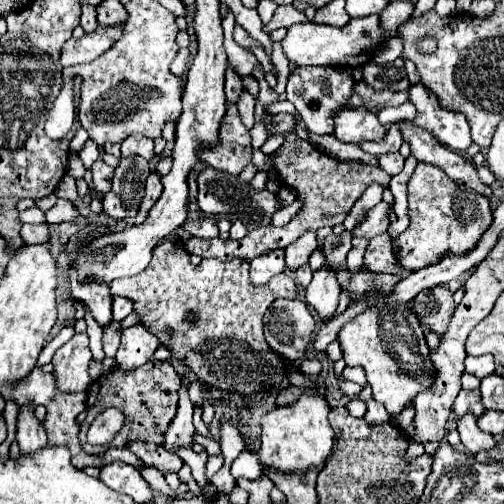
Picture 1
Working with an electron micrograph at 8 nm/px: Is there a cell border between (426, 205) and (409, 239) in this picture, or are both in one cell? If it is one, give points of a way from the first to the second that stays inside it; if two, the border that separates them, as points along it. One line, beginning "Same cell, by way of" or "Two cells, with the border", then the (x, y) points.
Same cell, by way of (425, 223)

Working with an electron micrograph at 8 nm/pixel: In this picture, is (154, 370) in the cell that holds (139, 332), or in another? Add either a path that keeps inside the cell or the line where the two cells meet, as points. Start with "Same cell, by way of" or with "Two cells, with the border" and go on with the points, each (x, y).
Two cells, with the border (116, 366), (119, 366), (122, 370), (135, 370), (137, 367), (143, 366), (144, 364), (146, 364), (146, 362), (149, 362), (153, 359)

